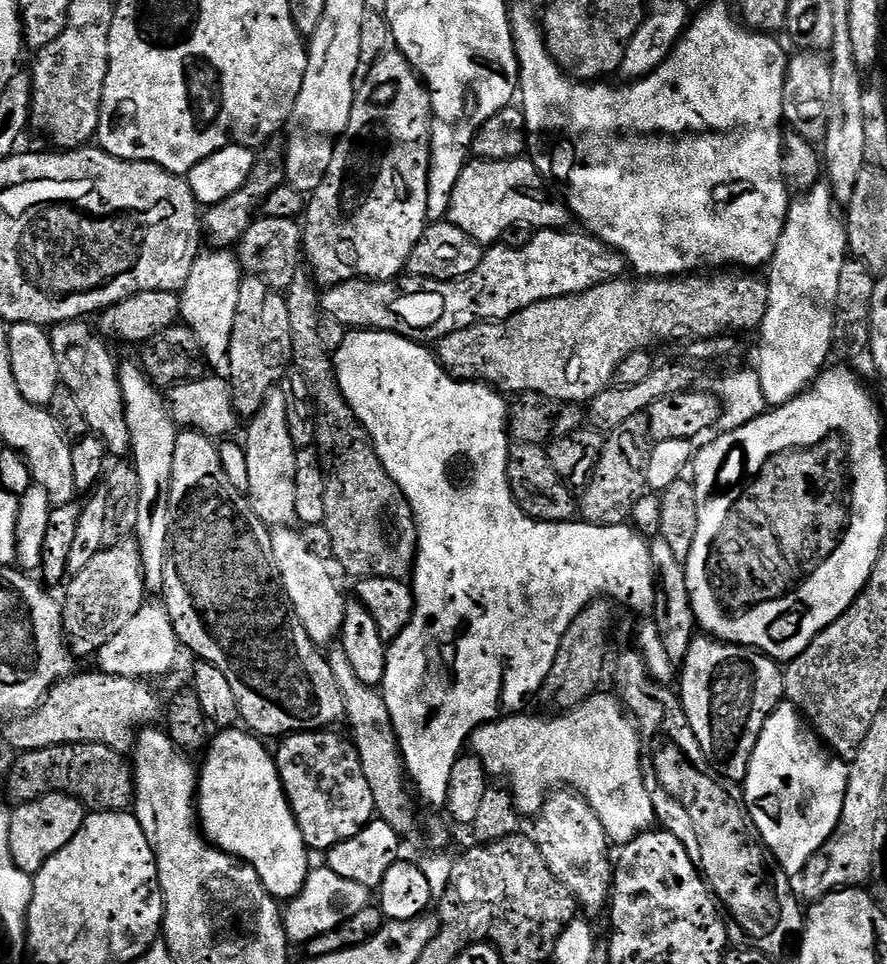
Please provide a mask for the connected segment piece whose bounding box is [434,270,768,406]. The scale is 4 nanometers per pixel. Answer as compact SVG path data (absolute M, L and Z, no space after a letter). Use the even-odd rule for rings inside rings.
M712 270L707 273L709 276L700 276L701 274L685 274L682 276L669 276L667 278L632 278L636 280L628 280L629 278L621 278L618 280L607 280L605 284L594 286L585 292L578 294L570 294L569 296L559 296L558 298L550 298L542 302L534 302L530 306L526 306L521 312L516 312L512 316L508 316L505 320L493 320L491 322L481 322L471 324L462 330L454 330L450 334L446 334L441 340L435 341L434 355L440 361L440 365L449 372L455 380L471 380L481 384L489 385L501 393L519 394L521 392L533 392L534 394L542 394L546 398L554 398L561 400L563 404L579 404L587 405L598 394L602 394L602 390L606 390L616 379L616 371L618 366L622 366L622 358L626 358L626 354L637 350L648 350L659 340L684 340L691 341L693 338L705 340L714 336L722 336L725 334L741 334L740 332L748 332L759 329L760 323L764 320L764 315L768 309L768 282L763 275L757 274L752 270Z

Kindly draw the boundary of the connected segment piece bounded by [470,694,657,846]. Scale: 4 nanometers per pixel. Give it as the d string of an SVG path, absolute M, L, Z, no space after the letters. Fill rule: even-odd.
M597 694L568 712L549 715L549 720L529 714L497 718L472 733L471 755L478 757L489 777L501 776L505 780L501 781L516 797L516 809L521 817L535 817L542 810L549 792L565 788L582 796L594 814L598 814L613 845L629 844L634 837L649 831L657 819L654 802L650 802L650 790L646 790L644 767L640 761L640 729L623 703L615 695L612 696Z

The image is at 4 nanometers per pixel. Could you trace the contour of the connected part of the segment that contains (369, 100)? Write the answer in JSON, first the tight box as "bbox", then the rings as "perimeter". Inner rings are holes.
{"bbox":[302,50,432,285],"perimeter":[[[388,50],[374,63],[369,77],[358,85],[356,101],[350,110],[350,122],[346,130],[336,140],[336,149],[330,158],[330,170],[326,170],[326,178],[322,178],[319,191],[328,192],[324,200],[309,199],[306,204],[306,215],[302,220],[302,252],[306,257],[307,267],[321,285],[341,284],[343,280],[391,280],[403,273],[408,267],[408,259],[422,238],[428,219],[428,163],[432,149],[432,94],[428,91],[419,72],[398,50]]]}

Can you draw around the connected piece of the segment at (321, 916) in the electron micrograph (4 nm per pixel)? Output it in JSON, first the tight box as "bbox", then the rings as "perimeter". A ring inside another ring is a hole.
{"bbox":[283,866,370,946],"perimeter":[[[326,866],[313,867],[308,873],[302,890],[293,900],[287,901],[283,909],[284,929],[293,945],[307,946],[318,934],[326,934],[326,930],[334,930],[334,926],[342,926],[346,918],[354,918],[358,910],[369,907],[370,890],[366,886],[358,886],[358,882],[350,882],[347,878],[338,878],[334,870]]]}

